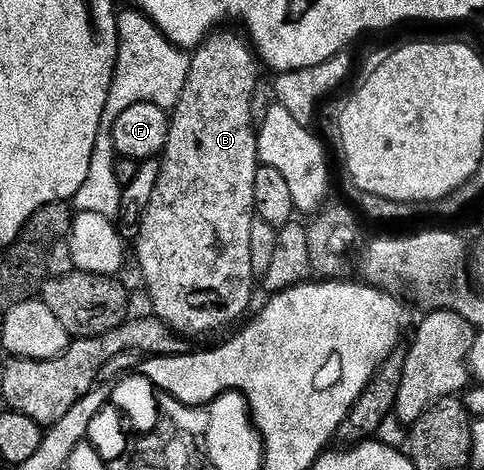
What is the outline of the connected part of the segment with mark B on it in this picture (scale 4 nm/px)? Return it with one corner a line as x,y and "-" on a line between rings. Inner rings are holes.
222,31
208,35
198,47
194,48
193,54
190,56
188,80
185,81
184,91
177,102
173,104
173,110
169,115
171,128
169,129
167,144
163,147
159,176
157,177
157,189
153,189
153,201
149,201
149,209
145,209
145,217
137,236
139,267
143,270
143,279
147,282
151,303
155,306
152,307
154,314
158,315
160,319
164,319
170,325
171,330
180,337
207,335
210,331
219,331
222,327
229,326
234,319
239,319
246,313
247,306
251,303
251,290
257,287
253,261
249,261
249,233
252,231
257,218
255,202
253,201
253,181
257,181
257,169
261,164
259,162
257,124
250,116
250,106
253,89
256,88
257,81
261,77
261,67
250,42
242,34
239,36
234,35
231,31

